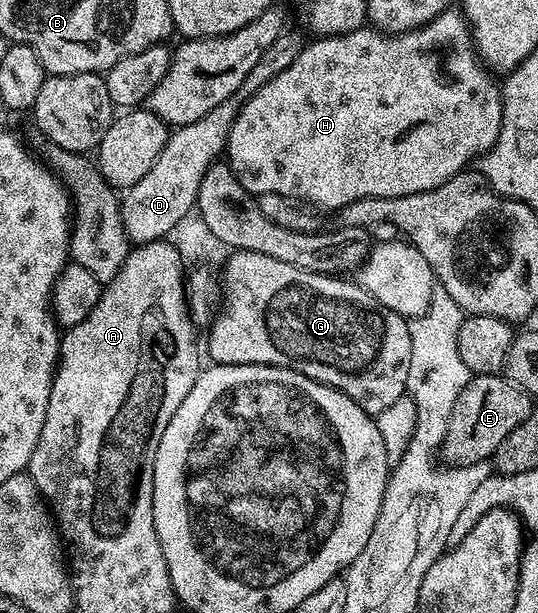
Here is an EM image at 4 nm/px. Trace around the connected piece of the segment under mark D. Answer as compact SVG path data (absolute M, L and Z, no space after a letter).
M284 29L276 41L265 50L264 54L261 54L260 61L253 66L252 70L249 70L248 77L236 90L234 99L226 100L214 107L205 114L205 117L199 118L196 122L176 127L168 135L166 144L162 147L152 170L149 170L140 182L126 189L120 199L122 224L128 240L138 246L164 239L168 237L177 221L195 208L201 179L204 178L205 170L224 153L239 104L247 101L282 70L288 69L308 43L308 35L306 37L299 30Z

